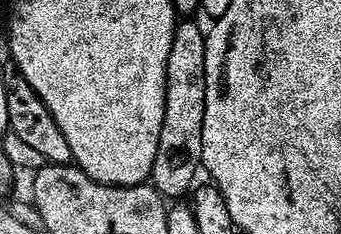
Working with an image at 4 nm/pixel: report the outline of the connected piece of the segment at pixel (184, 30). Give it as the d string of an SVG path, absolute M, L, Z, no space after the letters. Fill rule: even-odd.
M193 20L178 21L171 36L171 52L167 56L163 128L159 132L159 148L155 148L155 164L151 175L152 186L169 200L184 199L198 181L197 170L199 174L202 169L205 36L206 31L200 30Z

